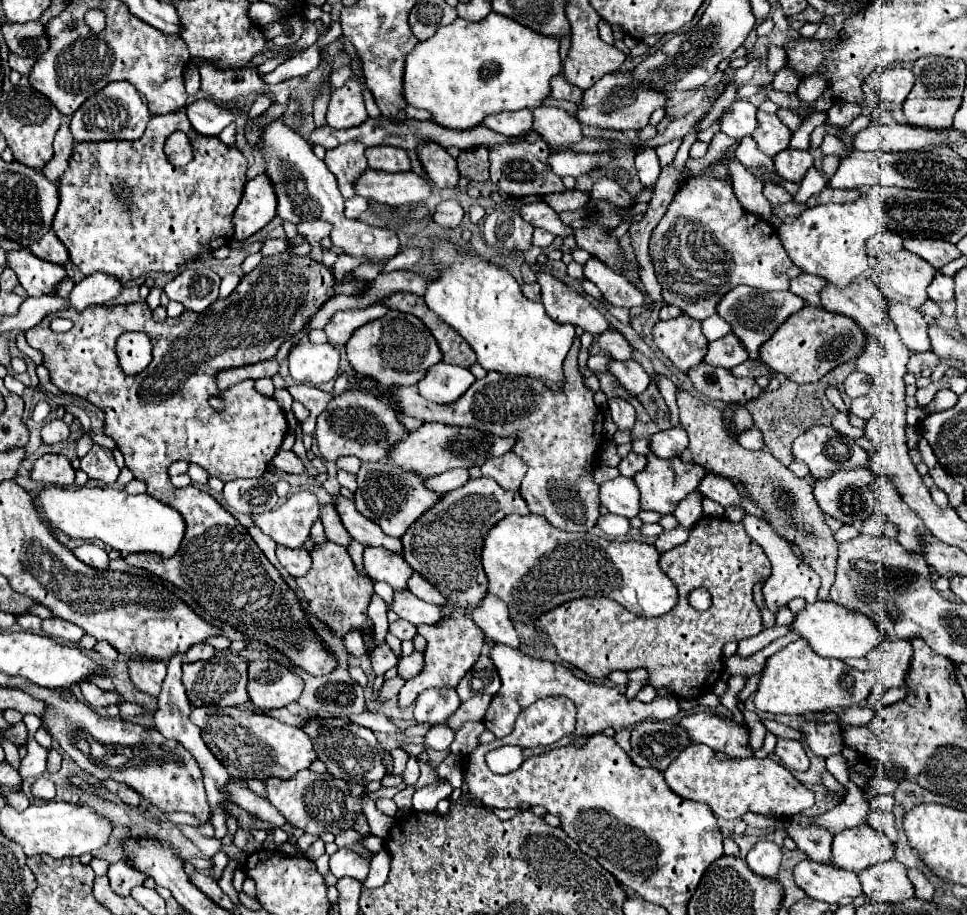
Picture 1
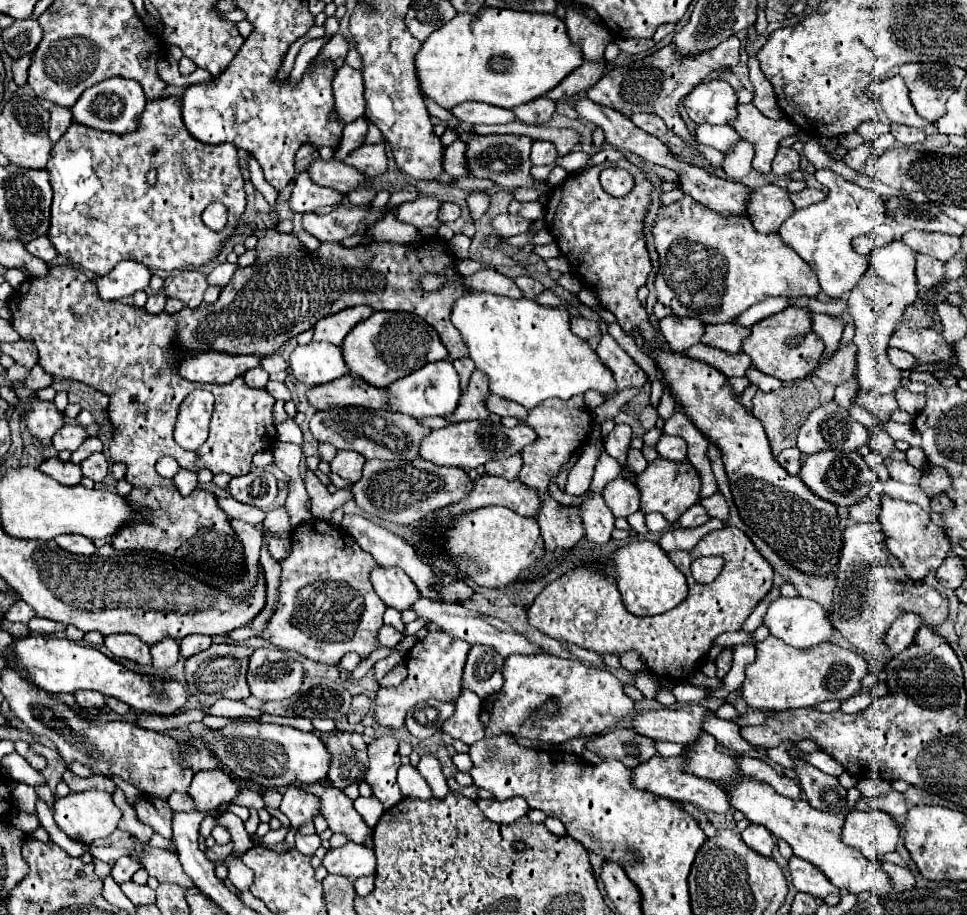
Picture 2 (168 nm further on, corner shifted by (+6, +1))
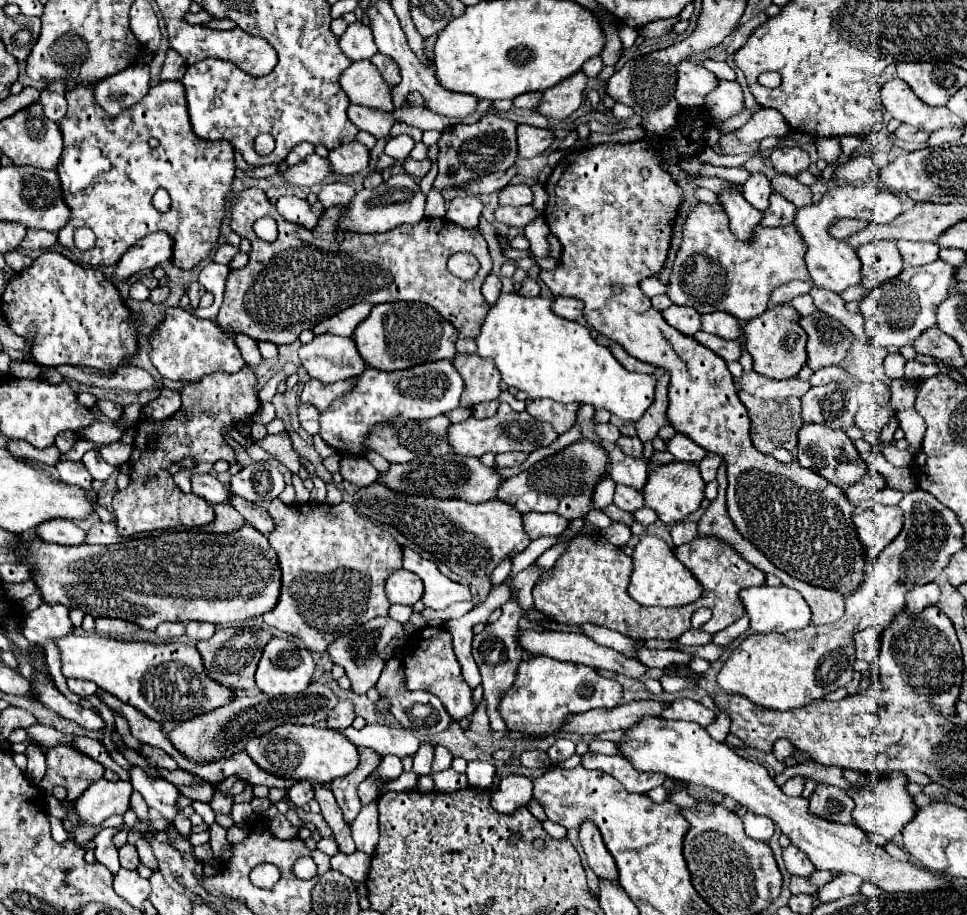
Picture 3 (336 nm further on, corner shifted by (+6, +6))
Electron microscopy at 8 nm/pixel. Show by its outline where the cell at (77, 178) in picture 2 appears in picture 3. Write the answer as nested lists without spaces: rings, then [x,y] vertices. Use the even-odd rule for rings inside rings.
[[[159,81],[149,89],[147,97],[133,105],[119,117],[109,117],[93,99],[93,85],[73,87],[65,93],[69,103],[67,115],[59,121],[63,133],[63,153],[57,165],[57,175],[63,189],[63,199],[71,209],[71,221],[59,229],[59,243],[67,247],[77,259],[89,267],[107,267],[115,265],[121,255],[133,247],[145,235],[155,231],[165,231],[173,237],[173,257],[171,263],[181,269],[193,269],[205,257],[209,257],[219,241],[219,227],[227,213],[227,203],[235,177],[233,147],[229,141],[205,141],[195,137],[189,115],[185,109],[185,87],[179,81]],[[149,139],[159,139],[159,147],[151,149]],[[157,187],[165,187],[171,197],[169,211],[161,213],[153,207],[153,193]],[[79,227],[89,227],[97,243],[91,251],[79,251],[73,243],[73,233]]]

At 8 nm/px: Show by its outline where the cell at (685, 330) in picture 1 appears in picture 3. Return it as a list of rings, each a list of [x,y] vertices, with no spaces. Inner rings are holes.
[[[671,305],[669,309],[665,309],[663,313],[663,319],[675,327],[677,331],[681,331],[683,335],[687,337],[693,337],[697,331],[701,331],[701,321],[699,321],[699,313],[691,307],[677,307],[677,305]]]

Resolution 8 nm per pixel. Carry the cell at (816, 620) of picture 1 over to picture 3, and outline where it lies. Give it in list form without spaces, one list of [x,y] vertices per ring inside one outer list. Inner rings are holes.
[[[785,585],[749,587],[749,589],[743,589],[739,597],[743,601],[743,607],[751,619],[751,629],[755,633],[789,633],[789,631],[805,629],[811,623],[811,609],[807,601],[803,601],[803,597],[791,587],[785,587]]]

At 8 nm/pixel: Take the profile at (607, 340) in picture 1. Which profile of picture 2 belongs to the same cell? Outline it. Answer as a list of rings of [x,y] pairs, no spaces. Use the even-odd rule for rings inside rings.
[[[577,316],[577,318],[571,318],[571,330],[573,330],[573,334],[587,340],[587,338],[591,338],[591,336],[595,336],[599,332],[599,324],[585,318],[585,316],[583,318]]]

